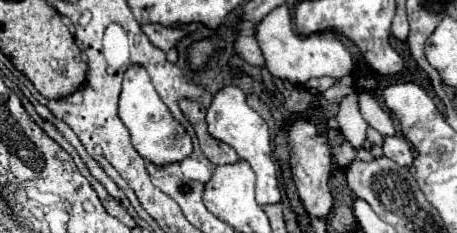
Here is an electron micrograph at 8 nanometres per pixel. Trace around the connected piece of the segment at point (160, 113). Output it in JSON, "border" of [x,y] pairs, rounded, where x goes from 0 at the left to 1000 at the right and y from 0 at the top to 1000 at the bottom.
{"border":[[[291,275],[269,326],[269,386],[260,412],[260,506],[278,541],[295,644],[335,704],[379,704],[396,695],[418,661],[418,592],[409,558],[374,498],[361,438],[335,378],[326,318],[313,283]]]}

